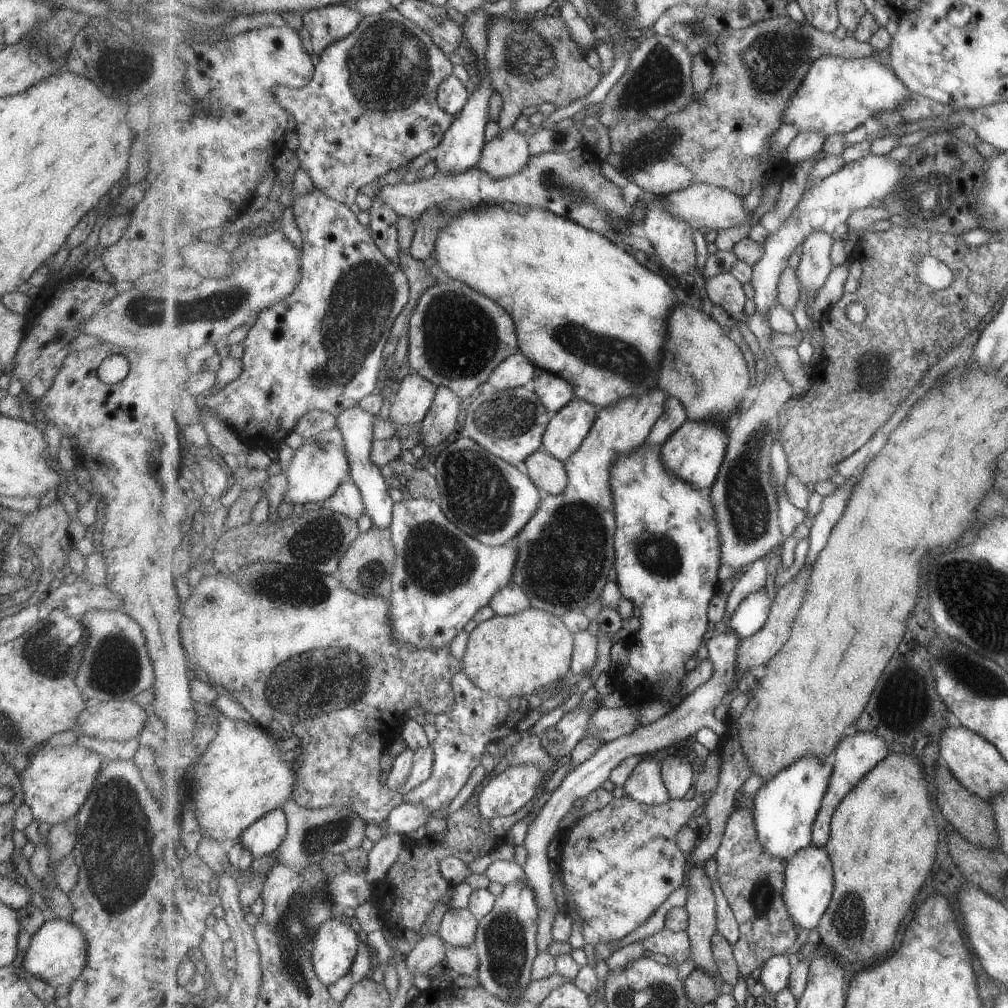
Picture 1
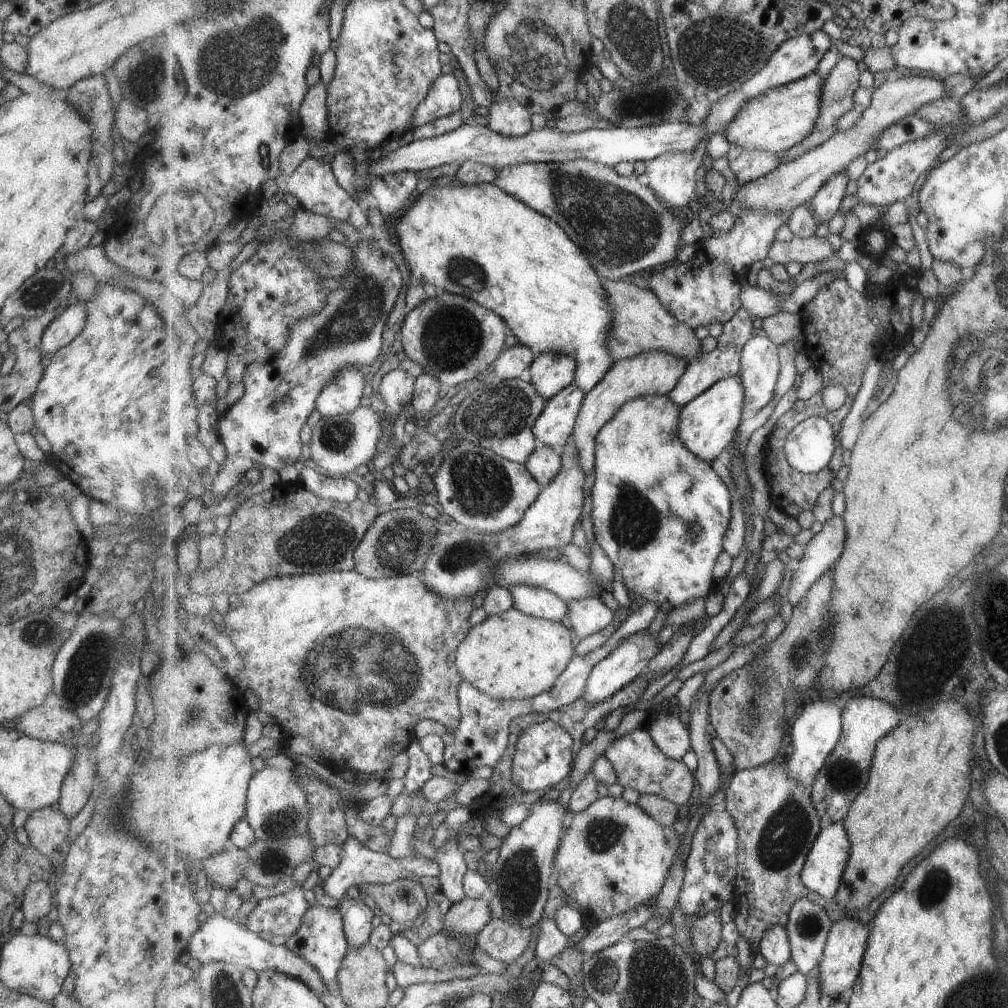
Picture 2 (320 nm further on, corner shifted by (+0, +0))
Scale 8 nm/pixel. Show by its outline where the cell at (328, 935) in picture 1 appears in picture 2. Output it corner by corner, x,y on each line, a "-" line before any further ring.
310,906
305,914
301,928
294,932
286,948
291,952
303,956
313,968
319,970
329,993
337,995
340,991
339,972
347,954
349,954
349,942
346,938
344,918
339,908
325,908
325,906

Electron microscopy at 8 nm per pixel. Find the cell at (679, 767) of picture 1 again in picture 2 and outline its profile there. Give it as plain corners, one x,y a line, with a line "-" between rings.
675,708
661,714
659,718
651,719
648,729
665,756
673,760
684,760
683,756
692,749
690,730
683,724

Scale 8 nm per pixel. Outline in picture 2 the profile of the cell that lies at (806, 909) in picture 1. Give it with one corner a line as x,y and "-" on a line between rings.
843,821
823,827
822,832
817,836
809,852
804,870
801,872
801,880
812,892
819,894
826,900
831,900
841,889
841,882
844,882
844,875
851,859
852,842
849,840
847,828

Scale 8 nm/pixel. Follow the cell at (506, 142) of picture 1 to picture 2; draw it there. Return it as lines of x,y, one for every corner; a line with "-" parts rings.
501,100
490,107
488,127
503,136
525,136
534,129
532,112
518,100

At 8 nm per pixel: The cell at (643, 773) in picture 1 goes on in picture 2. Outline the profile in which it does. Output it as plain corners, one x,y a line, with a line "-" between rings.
648,727
637,729
614,740
606,751
606,758
618,773
618,784
631,788
640,794
653,794
671,800
677,806
683,806
691,800
695,790
695,767
686,760
673,760
653,740

